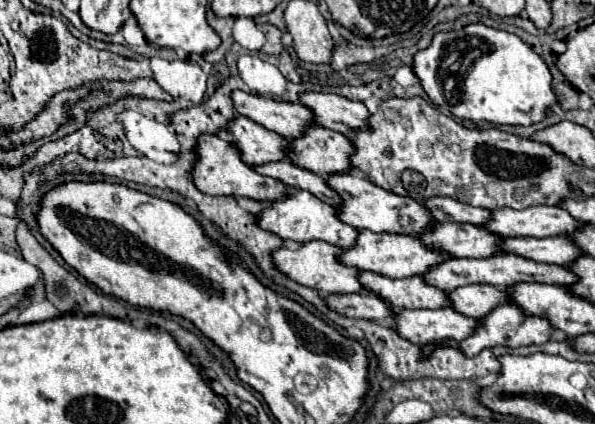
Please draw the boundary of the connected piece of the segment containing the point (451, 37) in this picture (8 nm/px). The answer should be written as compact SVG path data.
M481 23L467 25L461 31L437 33L433 43L415 55L413 69L421 79L425 93L437 107L449 111L453 117L469 119L475 123L487 121L493 125L533 125L543 121L547 113L559 105L557 93L551 85L551 71L547 63L533 51L533 47L513 33L491 29Z

